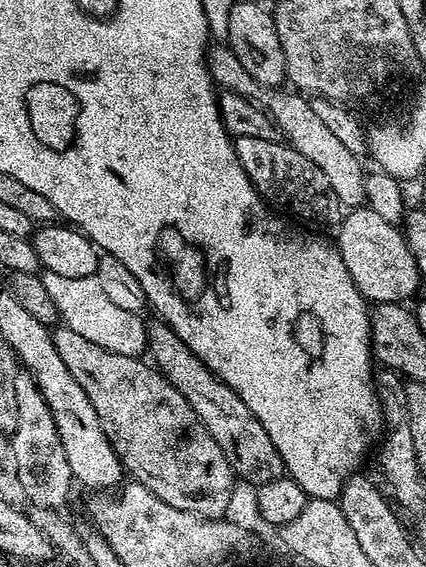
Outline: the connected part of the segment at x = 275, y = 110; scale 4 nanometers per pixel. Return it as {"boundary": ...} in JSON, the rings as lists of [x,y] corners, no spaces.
{"boundary":[[[229,46],[214,47],[209,49],[208,63],[210,77],[214,79],[215,85],[227,92],[239,92],[242,96],[256,97],[257,103],[261,104],[274,119],[274,124],[284,137],[285,143],[295,148],[300,154],[304,154],[308,162],[320,166],[324,178],[328,178],[332,190],[336,190],[336,198],[342,204],[343,209],[363,207],[366,202],[364,182],[367,178],[367,173],[362,172],[363,161],[356,154],[352,154],[352,150],[348,150],[329,132],[328,125],[312,111],[309,99],[294,90],[289,90],[290,92],[286,92],[287,90],[260,91],[258,83],[248,74],[248,70],[244,70],[244,66],[240,66],[240,58],[236,58],[236,54]]]}

